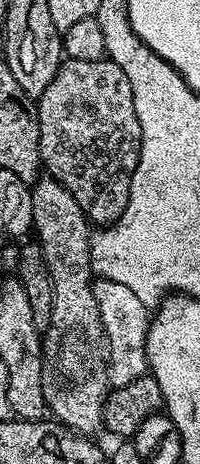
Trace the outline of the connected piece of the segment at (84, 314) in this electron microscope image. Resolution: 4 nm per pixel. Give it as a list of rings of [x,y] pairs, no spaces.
[[[49,174],[34,181],[32,194],[32,229],[37,243],[44,250],[44,262],[48,266],[48,278],[52,278],[52,314],[50,325],[41,333],[42,338],[42,385],[49,415],[57,423],[63,424],[71,432],[94,434],[97,428],[103,427],[102,415],[106,405],[106,397],[110,395],[110,379],[108,378],[108,349],[104,326],[100,322],[100,306],[96,306],[94,297],[95,277],[90,270],[90,237],[92,225],[86,219],[84,210],[80,210],[80,202],[60,186]]]

